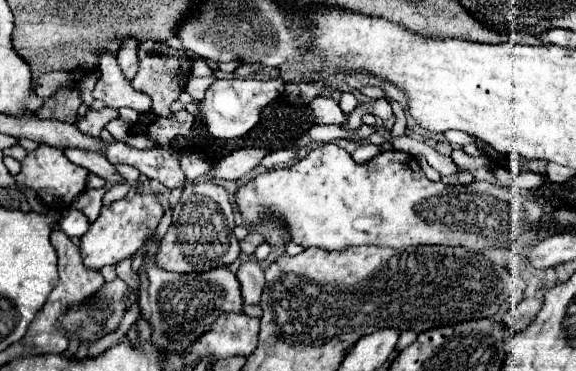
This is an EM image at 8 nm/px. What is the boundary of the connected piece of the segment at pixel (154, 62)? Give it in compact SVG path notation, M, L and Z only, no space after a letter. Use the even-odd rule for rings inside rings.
M143 41L139 45L139 71L137 71L135 79L131 81L131 85L137 91L147 93L153 99L153 111L159 117L173 117L171 103L177 101L179 93L185 89L185 83L191 75L191 63L193 63L193 59L185 57L183 53L179 53L175 49L167 49L163 43Z

